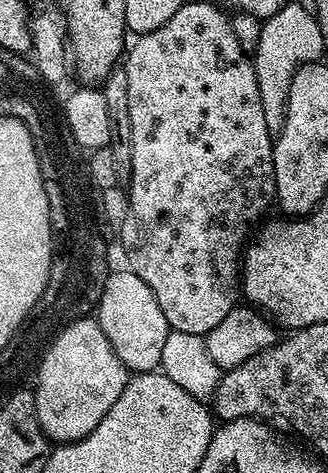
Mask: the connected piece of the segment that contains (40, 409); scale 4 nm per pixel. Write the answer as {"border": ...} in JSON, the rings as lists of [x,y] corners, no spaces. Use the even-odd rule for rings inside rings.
{"border":[[[84,318],[65,326],[43,355],[34,377],[37,420],[48,441],[60,445],[85,438],[109,414],[113,402],[121,398],[128,379],[128,370],[113,354],[113,346],[109,346],[98,319]]]}

